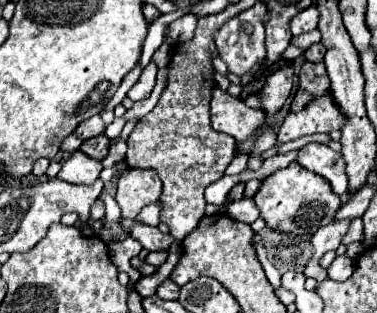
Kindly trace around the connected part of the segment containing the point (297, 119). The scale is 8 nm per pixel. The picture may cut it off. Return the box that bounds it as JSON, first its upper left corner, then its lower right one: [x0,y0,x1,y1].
[278,93,342,143]

